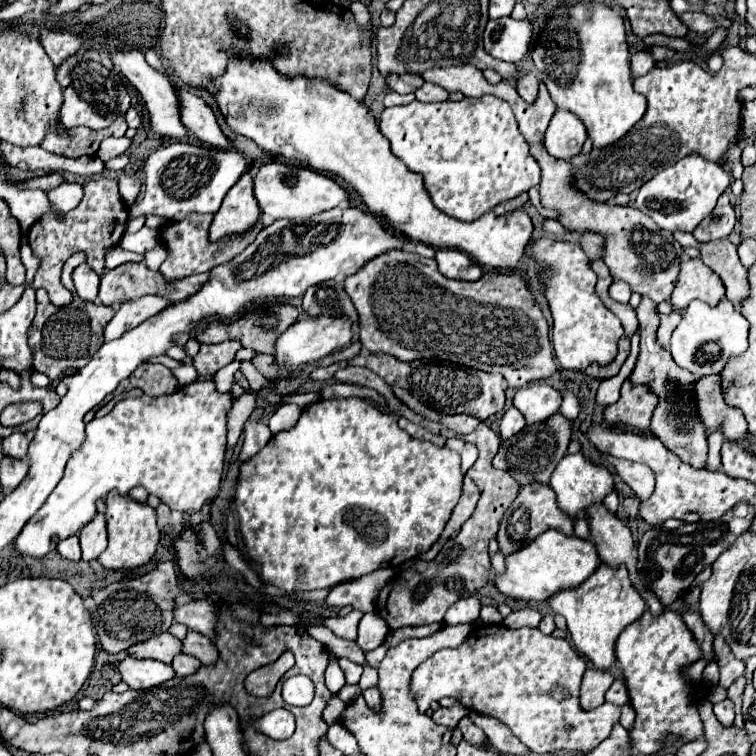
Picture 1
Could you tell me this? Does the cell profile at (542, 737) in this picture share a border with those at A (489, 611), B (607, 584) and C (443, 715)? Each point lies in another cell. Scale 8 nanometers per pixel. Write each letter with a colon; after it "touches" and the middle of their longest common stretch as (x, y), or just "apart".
A: touches (489, 624)
B: touches (574, 648)
C: touches (464, 706)

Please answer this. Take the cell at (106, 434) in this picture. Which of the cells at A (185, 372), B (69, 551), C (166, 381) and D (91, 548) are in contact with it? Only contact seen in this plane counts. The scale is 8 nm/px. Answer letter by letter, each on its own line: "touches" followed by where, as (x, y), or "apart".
A: touches (190, 384)
B: touches (65, 538)
C: touches (161, 395)
D: touches (86, 524)

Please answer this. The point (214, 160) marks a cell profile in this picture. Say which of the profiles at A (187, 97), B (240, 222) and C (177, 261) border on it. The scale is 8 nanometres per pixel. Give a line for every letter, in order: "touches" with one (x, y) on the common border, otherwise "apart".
A: touches (217, 148)
B: touches (228, 192)
C: touches (191, 213)

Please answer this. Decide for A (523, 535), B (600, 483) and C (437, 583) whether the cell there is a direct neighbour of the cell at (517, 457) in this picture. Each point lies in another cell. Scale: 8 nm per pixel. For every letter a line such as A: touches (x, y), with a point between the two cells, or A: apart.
A: touches (536, 481)
B: touches (555, 467)
C: touches (504, 469)

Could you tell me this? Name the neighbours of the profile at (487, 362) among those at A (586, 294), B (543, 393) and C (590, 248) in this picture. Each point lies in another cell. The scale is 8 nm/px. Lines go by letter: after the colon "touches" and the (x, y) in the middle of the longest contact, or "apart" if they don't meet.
A: touches (552, 349)
B: touches (530, 384)
C: apart

